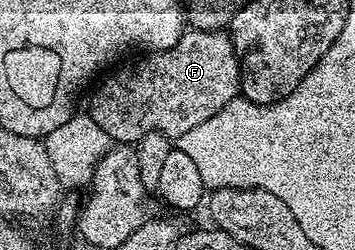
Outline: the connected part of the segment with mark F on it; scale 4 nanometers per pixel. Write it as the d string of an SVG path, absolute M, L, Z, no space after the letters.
M190 29L183 33L175 47L168 51L145 54L142 59L130 63L108 76L95 91L88 115L100 129L117 144L135 144L144 135L162 133L171 139L183 137L192 127L208 123L212 115L220 112L239 96L242 88L240 63L232 47L232 39L226 31L200 31Z

